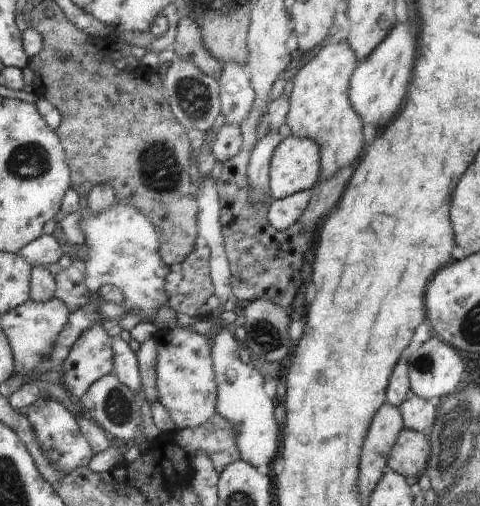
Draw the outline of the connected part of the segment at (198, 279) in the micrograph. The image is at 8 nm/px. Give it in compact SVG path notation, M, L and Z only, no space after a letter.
M210 249L193 250L181 263L181 270L171 272L165 278L165 291L168 295L165 305L176 313L187 313L194 318L197 318L197 307L193 307L193 301L201 301L201 295L214 294L214 285L211 283L210 269L208 263L210 262Z

